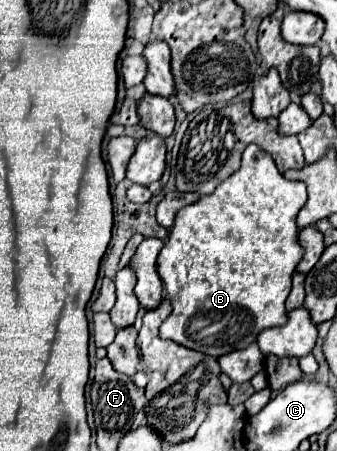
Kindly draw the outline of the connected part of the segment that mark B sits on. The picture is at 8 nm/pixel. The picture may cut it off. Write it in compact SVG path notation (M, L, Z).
M256 144L246 146L240 170L226 178L212 194L182 208L174 218L168 240L156 262L158 276L164 284L164 296L172 304L170 318L160 326L160 338L208 356L222 356L246 348L264 328L286 324L284 302L290 294L296 264L304 256L296 228L296 214L304 204L304 182L286 180L268 152L260 150Z

